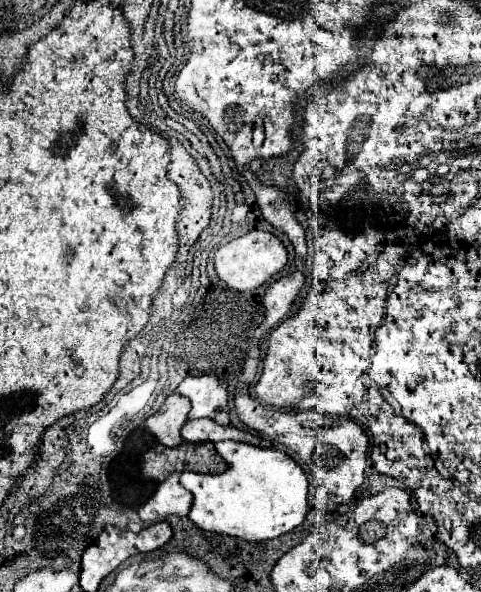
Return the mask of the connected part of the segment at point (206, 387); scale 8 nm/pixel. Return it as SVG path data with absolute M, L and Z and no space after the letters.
M200 375L200 377L186 377L176 393L190 399L192 409L188 419L212 419L220 425L230 425L228 419L228 391L226 383L222 383L216 375Z

